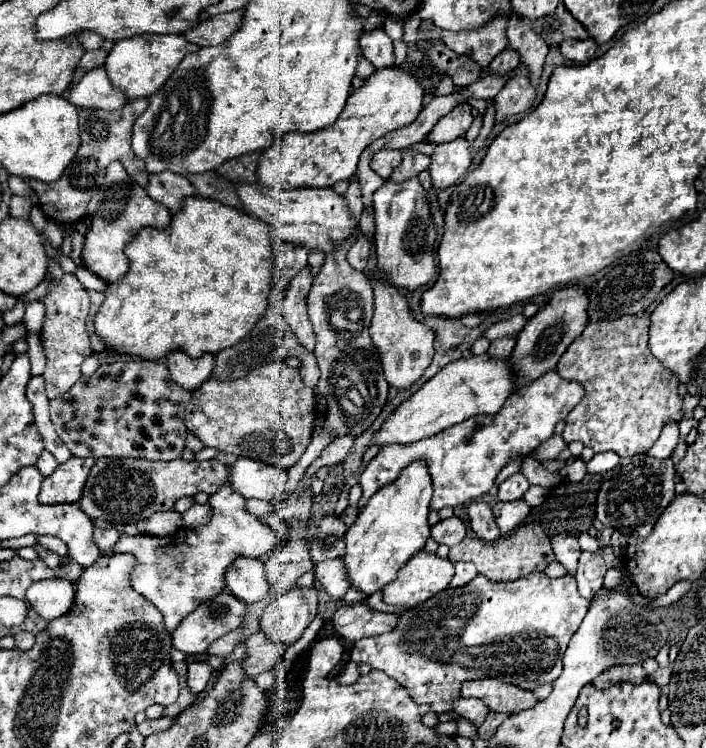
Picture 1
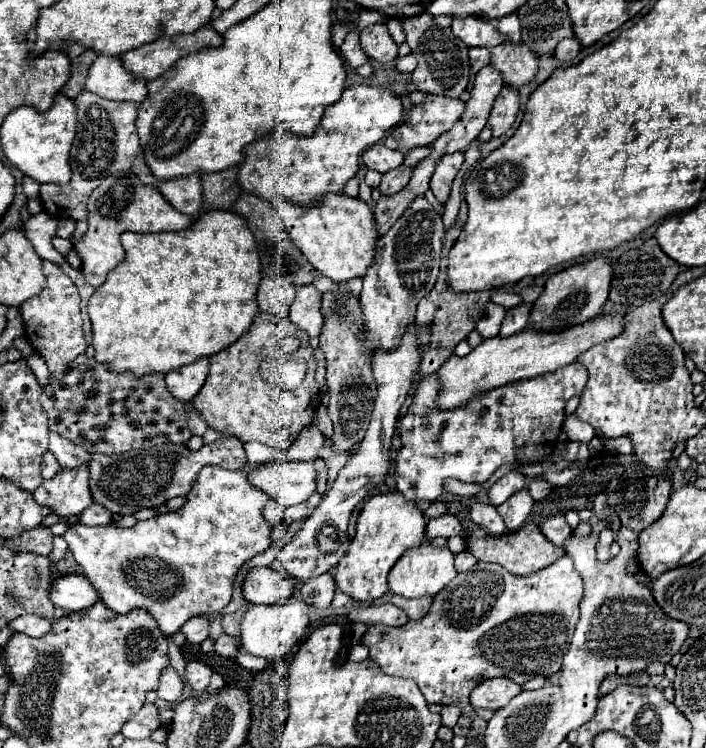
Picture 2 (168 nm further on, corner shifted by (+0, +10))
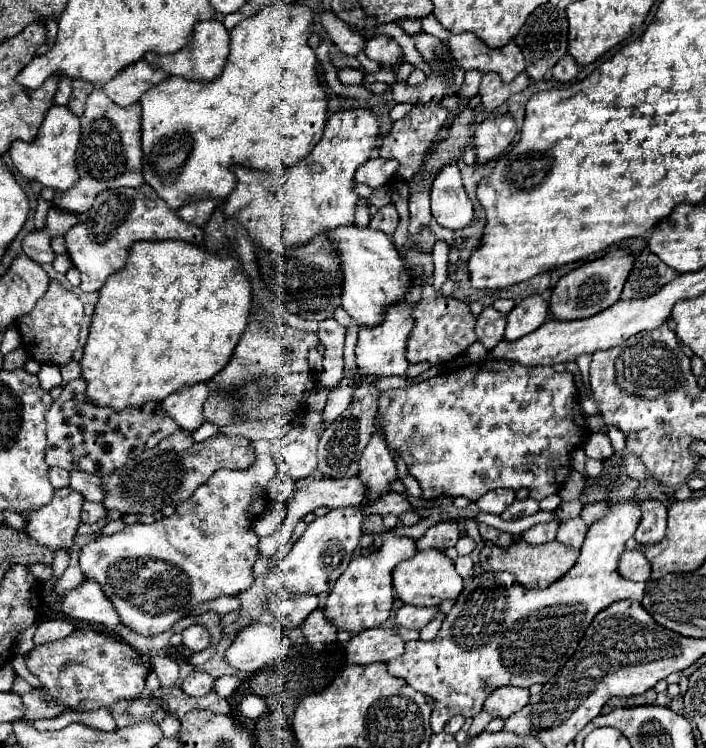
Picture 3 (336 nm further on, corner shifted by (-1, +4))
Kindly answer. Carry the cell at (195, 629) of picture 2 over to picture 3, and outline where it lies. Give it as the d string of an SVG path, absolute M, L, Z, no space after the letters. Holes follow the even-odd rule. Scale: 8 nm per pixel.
M195 624L195 626L189 626L187 630L183 630L183 644L187 648L191 648L193 652L205 650L211 644L207 628L201 626L201 624Z

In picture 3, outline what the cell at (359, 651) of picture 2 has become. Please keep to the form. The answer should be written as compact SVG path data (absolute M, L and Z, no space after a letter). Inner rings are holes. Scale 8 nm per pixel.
M369 628L347 642L347 662L373 664L387 662L403 654L403 640L387 628Z

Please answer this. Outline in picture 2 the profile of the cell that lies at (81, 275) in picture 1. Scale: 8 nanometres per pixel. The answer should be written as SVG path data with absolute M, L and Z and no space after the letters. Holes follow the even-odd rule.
M40 212L40 214L30 216L30 220L22 226L22 230L42 260L50 260L54 264L64 264L66 258L62 254L58 254L52 246L56 224L58 224L58 220L54 220L46 212Z

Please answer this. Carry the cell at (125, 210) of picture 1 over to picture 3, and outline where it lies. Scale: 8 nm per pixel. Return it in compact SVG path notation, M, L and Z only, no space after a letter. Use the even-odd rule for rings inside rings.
M147 184L139 188L119 188L101 192L93 202L87 220L75 224L65 234L69 258L81 272L79 288L83 292L101 290L101 286L111 274L123 270L129 248L135 240L169 240L169 238L203 244L203 228L183 222Z

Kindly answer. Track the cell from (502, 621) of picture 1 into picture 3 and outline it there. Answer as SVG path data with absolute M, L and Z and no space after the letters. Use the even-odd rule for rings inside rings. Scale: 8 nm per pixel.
M629 480L615 494L611 494L609 500L613 500L613 506L609 514L597 520L589 528L575 566L563 578L559 578L559 582L553 582L551 586L543 590L523 588L507 572L481 572L457 596L457 600L451 606L451 612L443 618L443 626L439 634L431 642L409 640L405 642L405 652L401 656L385 662L389 674L403 678L417 692L427 694L437 700L431 712L433 732L441 732L445 722L457 714L461 714L463 718L477 716L481 712L483 700L495 688L509 686L509 684L519 686L519 688L529 688L531 684L545 684L551 676L555 676L563 668L563 662L567 662L571 654L577 650L579 640L583 638L589 622L599 610L623 598L629 598L629 600L643 598L643 592L647 586L645 582L623 580L617 574L617 560L621 552L625 550L625 542L635 534L635 528L641 518L639 504L633 500L637 486L639 486L637 480Z

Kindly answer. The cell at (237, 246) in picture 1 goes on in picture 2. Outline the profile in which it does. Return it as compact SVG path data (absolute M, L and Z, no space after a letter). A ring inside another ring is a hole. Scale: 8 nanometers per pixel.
M212 210L202 214L200 218L194 220L194 224L188 230L180 232L160 232L160 234L134 234L134 232L124 232L122 234L122 246L126 250L126 258L108 274L106 282L94 290L90 302L88 302L88 314L92 320L92 346L96 350L94 360L100 364L106 364L110 372L132 372L136 378L142 378L146 374L166 374L170 370L176 370L184 364L192 364L198 358L210 358L242 336L246 328L250 328L254 316L258 314L258 304L256 304L256 292L258 284L262 278L260 270L260 260L258 260L258 248L254 248L254 236L250 236L250 230L246 228L246 220L232 212L222 212L222 210Z

